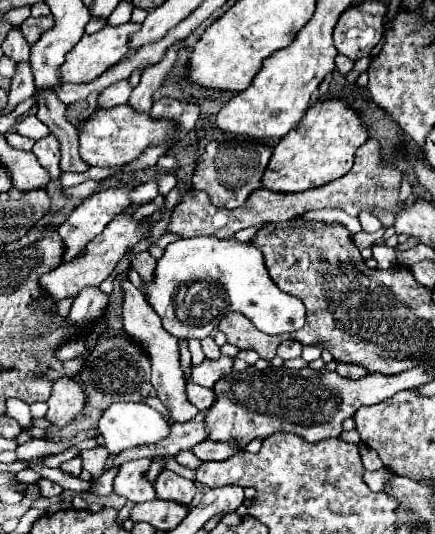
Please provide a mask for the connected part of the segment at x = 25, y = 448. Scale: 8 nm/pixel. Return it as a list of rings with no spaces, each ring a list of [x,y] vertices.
[[[32,439],[32,441],[24,443],[24,445],[18,445],[16,455],[18,455],[20,461],[38,461],[38,459],[42,459],[46,455],[62,453],[68,447],[70,447],[70,441],[67,440],[58,441],[58,443],[54,443],[54,441],[48,443],[44,439]]]

